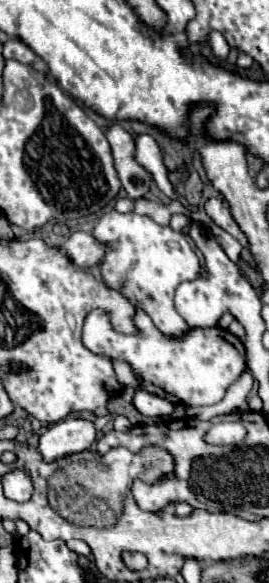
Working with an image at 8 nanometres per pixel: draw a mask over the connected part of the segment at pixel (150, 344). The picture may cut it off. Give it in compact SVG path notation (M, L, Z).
M137 306L135 308L135 316L133 316L133 322L135 326L141 330L141 336L127 336L127 334L119 334L113 330L111 326L111 316L109 312L101 310L101 308L95 308L93 312L87 314L85 318L85 324L83 324L83 344L85 348L89 348L93 354L99 354L99 356L105 356L109 360L121 360L121 362L127 362L137 378L137 386L131 388L131 390L125 390L123 392L123 398L127 402L133 400L133 392L137 390L145 390L145 392L151 392L151 394L157 394L157 396L163 396L165 400L169 402L175 402L175 404L183 404L183 406L211 406L211 404L217 404L223 400L225 392L229 390L229 386L245 372L245 346L243 342L233 336L229 330L223 330L223 328L191 328L185 332L183 338L169 338L165 334L161 334L153 322L149 320L149 314Z

